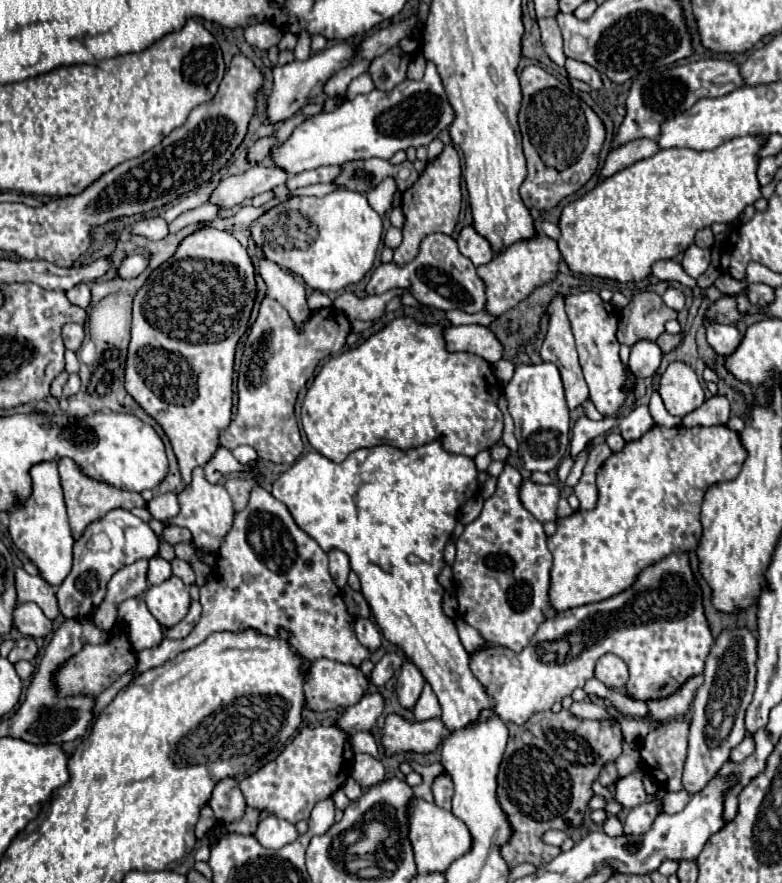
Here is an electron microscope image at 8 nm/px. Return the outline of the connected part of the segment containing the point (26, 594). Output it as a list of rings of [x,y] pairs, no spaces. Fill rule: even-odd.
[[[22,567],[16,569],[16,593],[18,593],[18,603],[36,603],[48,619],[54,619],[58,611],[58,601],[56,601],[56,589],[46,583],[40,575],[32,577],[28,575]]]

